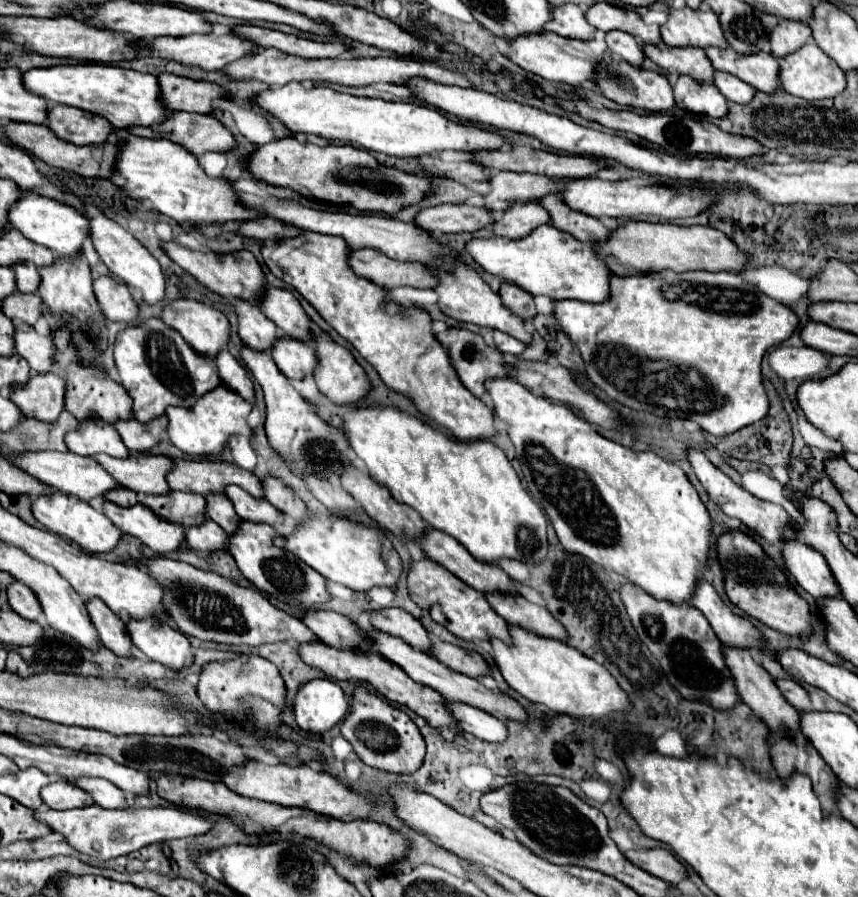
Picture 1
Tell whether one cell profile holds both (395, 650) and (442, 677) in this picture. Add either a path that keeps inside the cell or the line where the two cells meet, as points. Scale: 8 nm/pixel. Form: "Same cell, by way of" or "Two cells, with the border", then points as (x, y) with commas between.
Same cell, by way of (443, 674)

